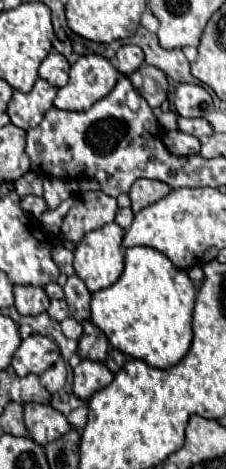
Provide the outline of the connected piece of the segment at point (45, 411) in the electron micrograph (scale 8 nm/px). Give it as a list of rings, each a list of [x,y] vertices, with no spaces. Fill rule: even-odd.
[[[36,402],[24,404],[24,424],[28,428],[30,438],[36,440],[36,444],[40,446],[58,440],[72,428],[64,414],[60,414],[52,406],[44,406]]]

